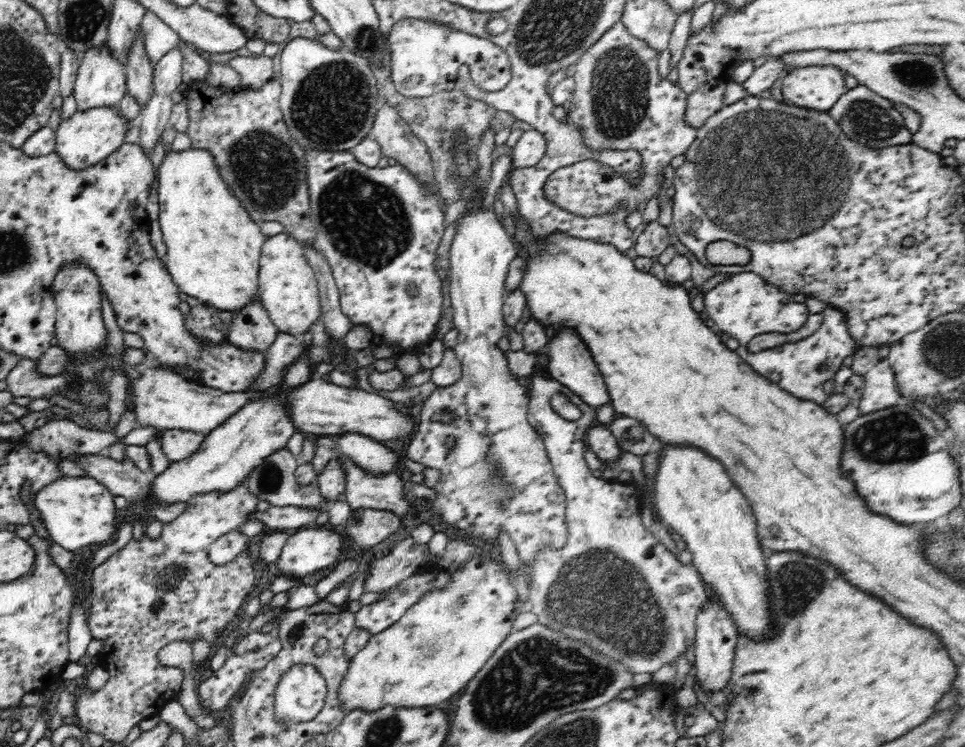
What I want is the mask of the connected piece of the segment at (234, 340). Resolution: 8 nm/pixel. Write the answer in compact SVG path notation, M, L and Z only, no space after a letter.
M256 299L234 314L232 324L226 328L226 342L242 351L265 354L278 333L261 300Z

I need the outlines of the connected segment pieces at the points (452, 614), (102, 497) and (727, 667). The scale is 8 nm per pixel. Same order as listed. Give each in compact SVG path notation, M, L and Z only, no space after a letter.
M474 555L456 571L451 573L452 584L446 587L446 590L434 590L430 594L426 594L418 604L412 605L412 608L406 612L393 626L386 628L386 630L371 635L368 638L368 642L360 652L358 652L349 662L348 670L336 690L336 697L338 697L338 703L342 707L345 716L349 712L354 711L366 711L374 712L384 707L394 708L422 708L422 706L436 706L447 701L453 697L459 695L464 686L478 674L478 671L485 663L492 657L492 654L498 649L498 646L502 645L504 638L513 631L513 620L515 619L515 613L519 613L527 609L527 605L522 606L518 601L518 595L514 586L510 584L510 576L506 573L506 569L501 564L499 557L489 558L487 555Z
M58 476L44 484L34 496L34 509L38 511L51 540L62 548L76 551L82 546L96 544L116 536L118 510L114 506L114 495L96 479L84 476Z
M710 598L706 610L698 614L695 631L694 666L696 668L696 678L704 694L712 694L718 691L727 690L729 680L733 673L733 664L736 648L738 646L738 633L730 614L722 610L722 606L714 603Z

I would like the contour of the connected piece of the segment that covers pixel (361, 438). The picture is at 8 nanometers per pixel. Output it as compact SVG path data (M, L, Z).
M358 433L338 436L339 450L351 458L354 464L372 474L392 472L401 466L401 459L388 445Z

